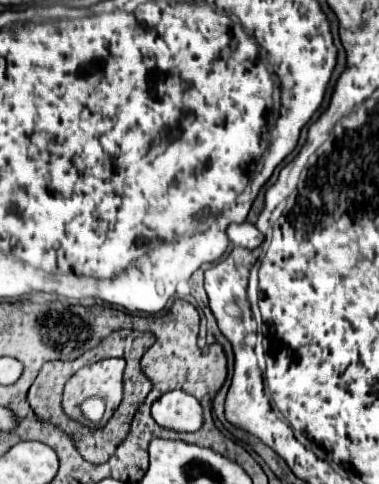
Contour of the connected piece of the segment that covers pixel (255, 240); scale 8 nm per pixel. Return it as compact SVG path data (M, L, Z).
M250 222L230 224L228 226L228 238L234 246L242 246L242 248L258 248L264 240L262 232Z

